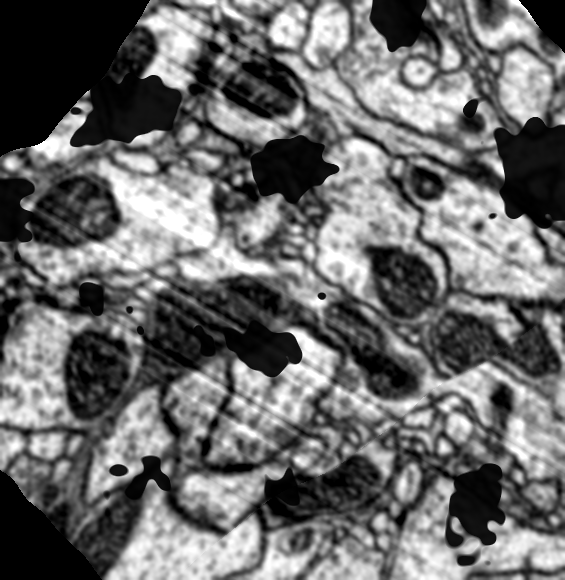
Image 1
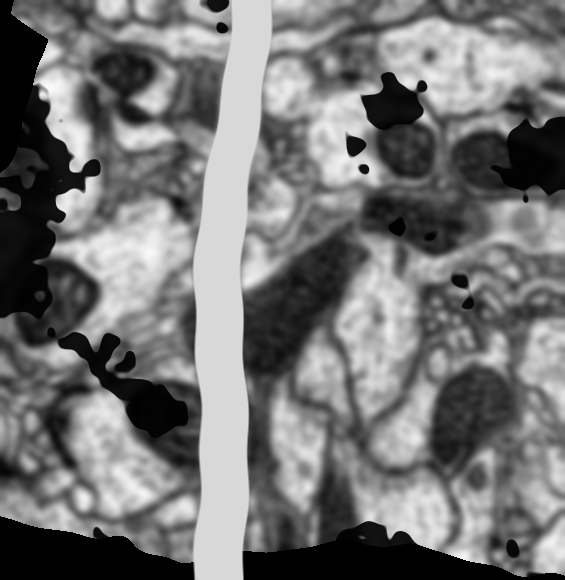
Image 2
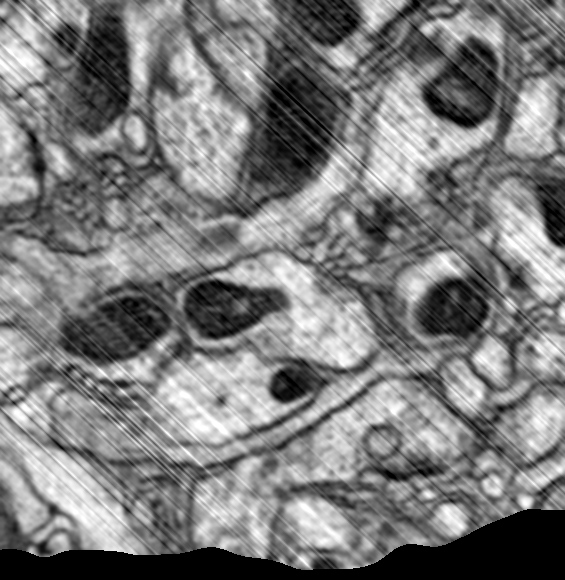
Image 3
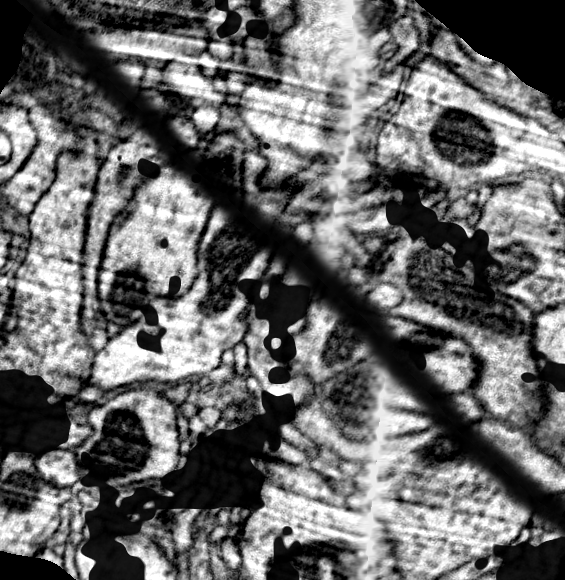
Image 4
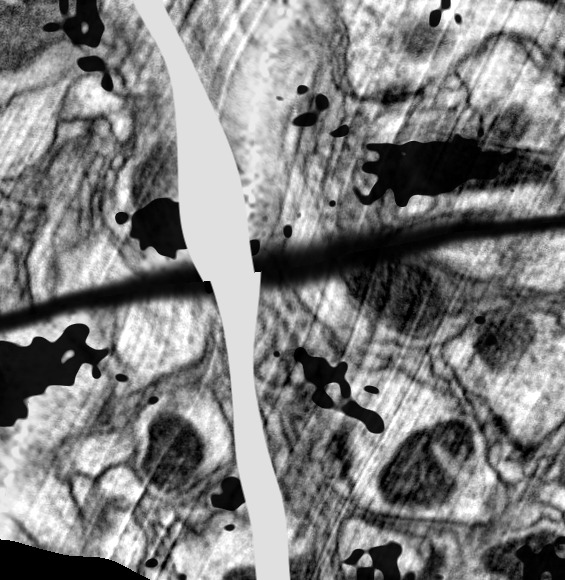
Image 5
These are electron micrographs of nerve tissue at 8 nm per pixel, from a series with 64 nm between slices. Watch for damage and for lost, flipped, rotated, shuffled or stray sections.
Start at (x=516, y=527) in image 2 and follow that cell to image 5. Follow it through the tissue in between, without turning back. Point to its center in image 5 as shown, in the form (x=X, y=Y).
(x=536, y=53)

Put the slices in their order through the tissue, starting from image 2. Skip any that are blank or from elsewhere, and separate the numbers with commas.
2, 1, 3, 5, 4

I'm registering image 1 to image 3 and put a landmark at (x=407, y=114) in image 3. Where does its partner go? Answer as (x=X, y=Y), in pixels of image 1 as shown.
(x=135, y=242)

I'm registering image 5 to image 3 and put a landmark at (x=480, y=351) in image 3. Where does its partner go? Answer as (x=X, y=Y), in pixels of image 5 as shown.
(x=127, y=477)

